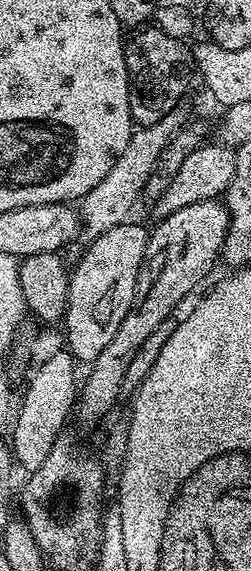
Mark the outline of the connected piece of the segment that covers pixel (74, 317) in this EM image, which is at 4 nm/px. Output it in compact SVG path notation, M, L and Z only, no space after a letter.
M141 223L115 225L107 233L96 236L81 255L77 268L69 277L69 300L65 306L65 343L78 364L88 365L107 349L111 337L119 333L123 317L133 308L139 295L137 270L147 263L149 231Z

